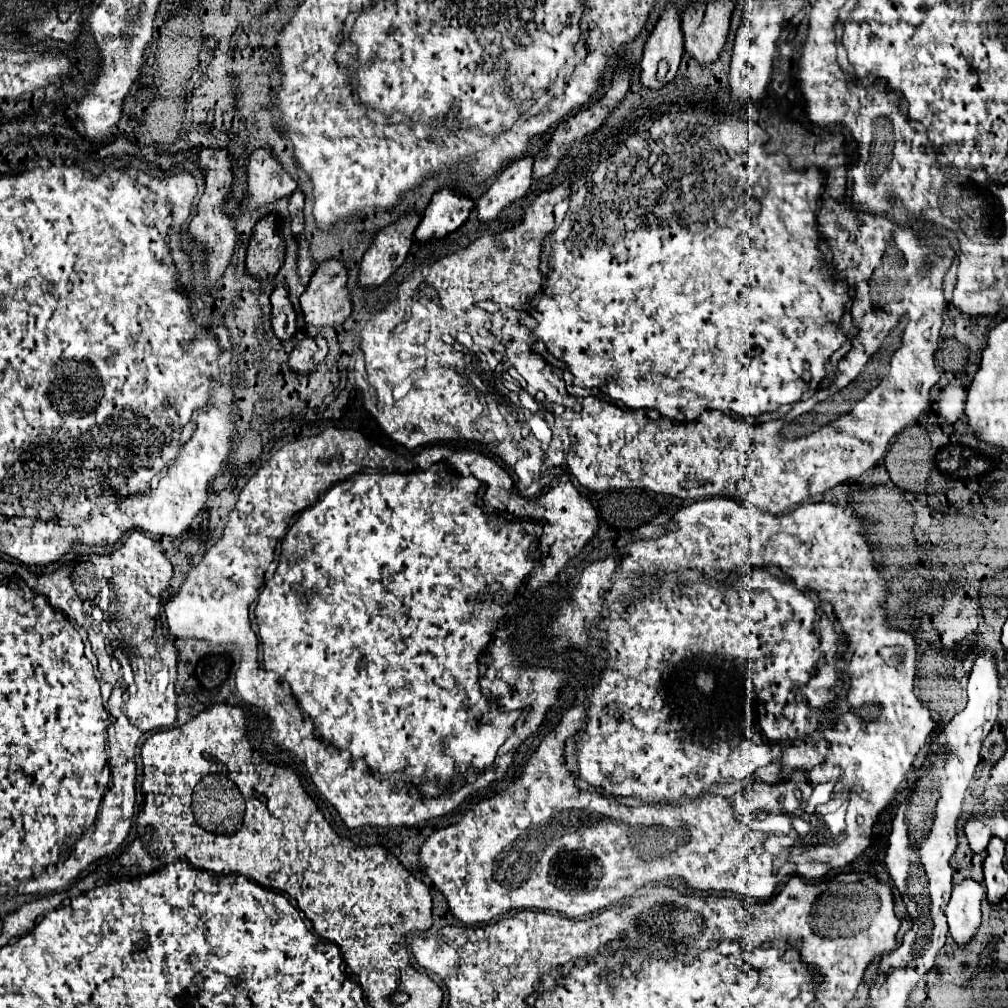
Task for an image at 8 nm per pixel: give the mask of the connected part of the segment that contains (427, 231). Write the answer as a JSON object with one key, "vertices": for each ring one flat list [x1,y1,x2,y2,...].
{"vertices":[[443,189,435,193,429,207,423,213,419,227,415,229,415,241,427,245,431,241,441,239,443,235,453,233,467,221,471,207,473,201,455,191]]}

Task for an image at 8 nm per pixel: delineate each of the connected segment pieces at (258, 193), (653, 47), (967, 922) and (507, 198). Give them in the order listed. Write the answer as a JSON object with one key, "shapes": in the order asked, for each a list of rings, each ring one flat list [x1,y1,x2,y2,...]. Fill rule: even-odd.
{"shapes":[[[257,149,247,163,247,197,241,201,243,209,259,209,285,195,291,195,297,183,271,157,269,149]],[[669,5,663,11,661,21,653,29,653,33,645,45,645,53,643,53,643,61,641,61,641,75,639,75,641,85,645,89,665,87,675,77,675,71,681,63,681,55,683,55,681,23,679,23,677,11],[661,61,667,63,665,75,657,75]],[[967,877,953,885,951,901,945,909,949,933,959,943,965,945,977,931,981,923,981,899,985,897,985,885]],[[533,157,517,159,509,167,505,167,493,181,493,185,477,201,477,219,479,221,497,219,505,207,521,199,531,185,531,167]]]}

